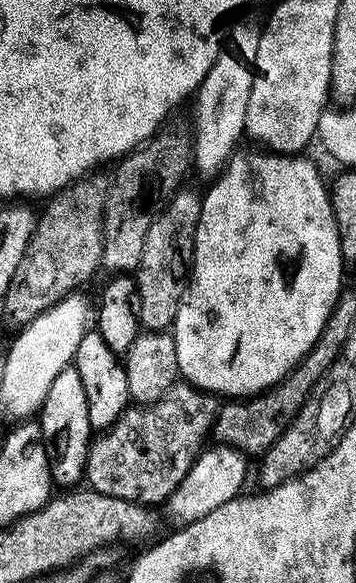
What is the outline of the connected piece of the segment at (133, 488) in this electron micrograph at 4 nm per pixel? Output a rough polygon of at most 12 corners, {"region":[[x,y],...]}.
{"region":[[186,382],[91,441],[90,491],[170,500],[220,407]]}

